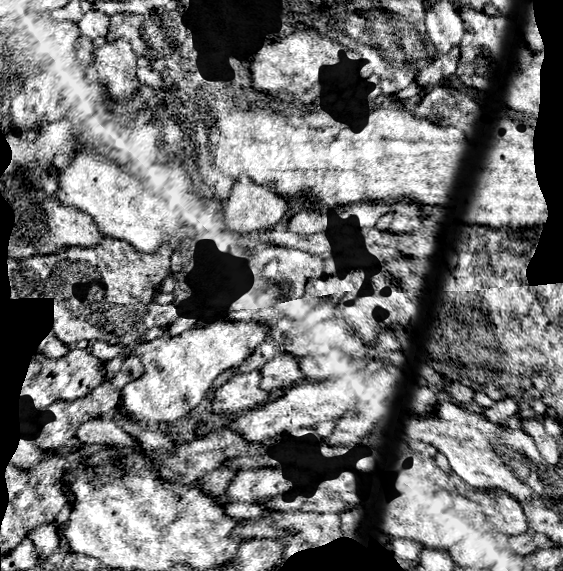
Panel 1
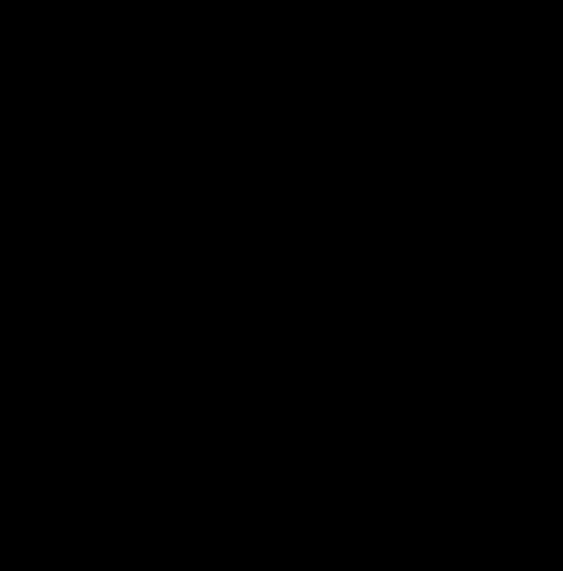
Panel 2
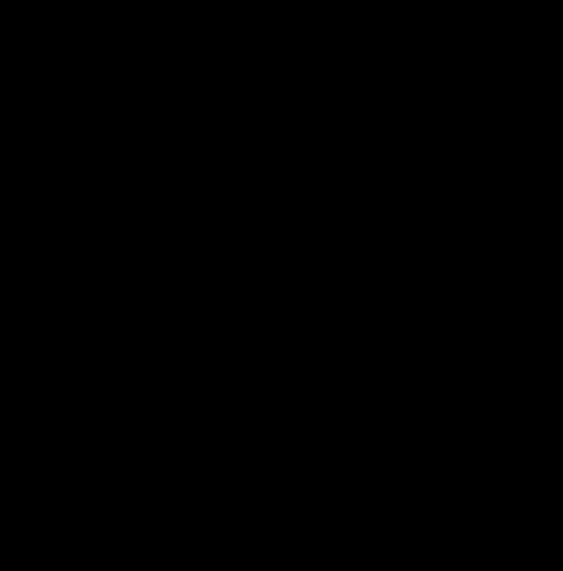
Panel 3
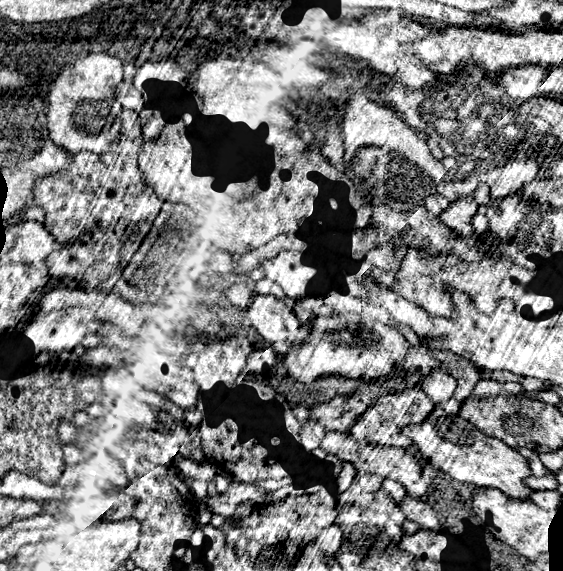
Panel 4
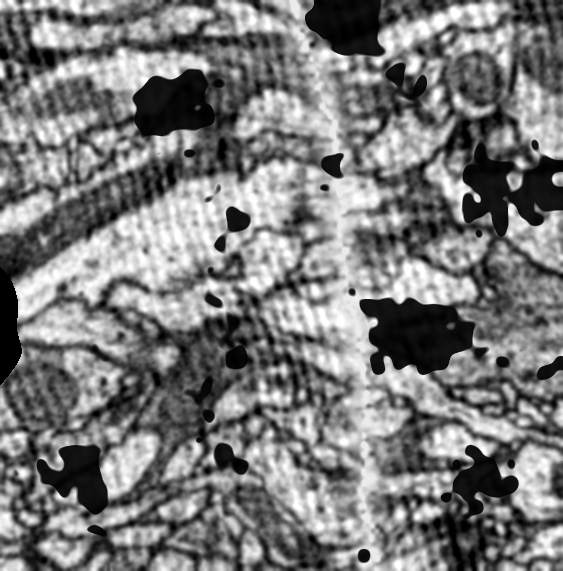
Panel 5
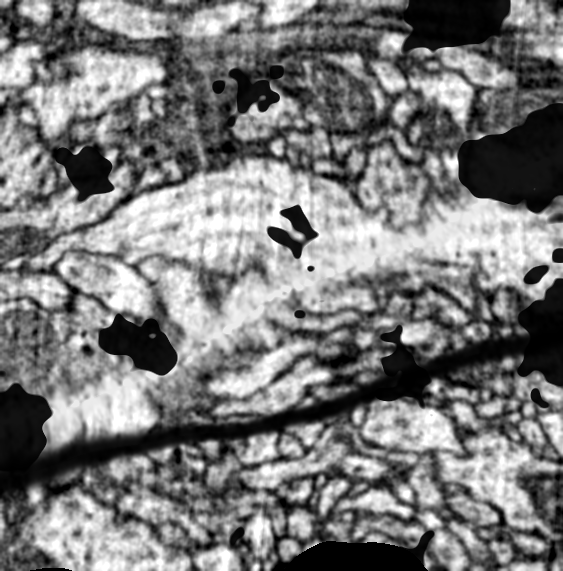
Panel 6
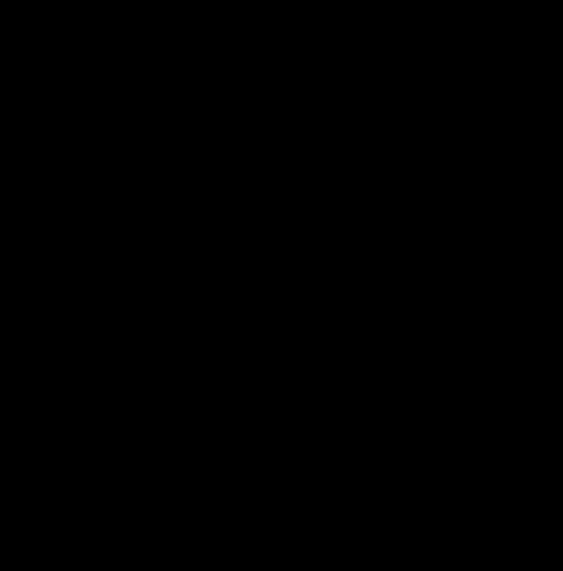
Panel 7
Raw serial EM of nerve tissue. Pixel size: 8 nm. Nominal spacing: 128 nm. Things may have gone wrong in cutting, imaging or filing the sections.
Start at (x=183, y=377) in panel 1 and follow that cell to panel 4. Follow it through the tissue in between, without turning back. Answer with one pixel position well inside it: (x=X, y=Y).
(x=527, y=529)

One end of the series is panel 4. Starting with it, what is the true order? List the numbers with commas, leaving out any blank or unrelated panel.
4, 5, 6, 1

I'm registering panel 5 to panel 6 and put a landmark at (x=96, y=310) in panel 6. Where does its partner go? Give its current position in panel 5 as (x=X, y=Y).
(x=117, y=327)

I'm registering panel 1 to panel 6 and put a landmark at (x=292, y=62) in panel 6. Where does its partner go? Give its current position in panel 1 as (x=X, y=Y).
(x=366, y=14)

